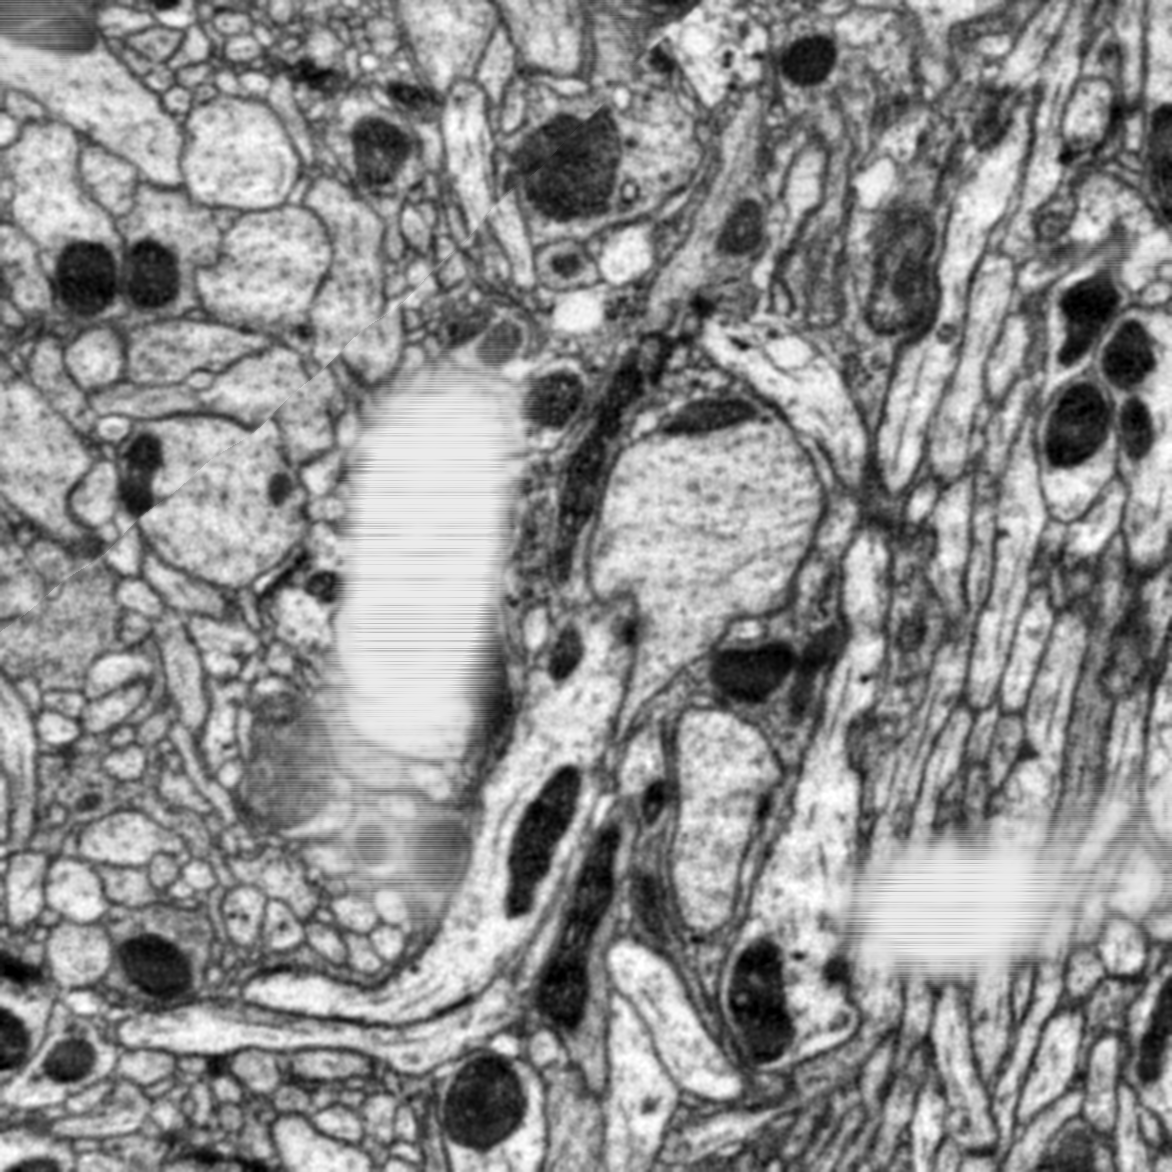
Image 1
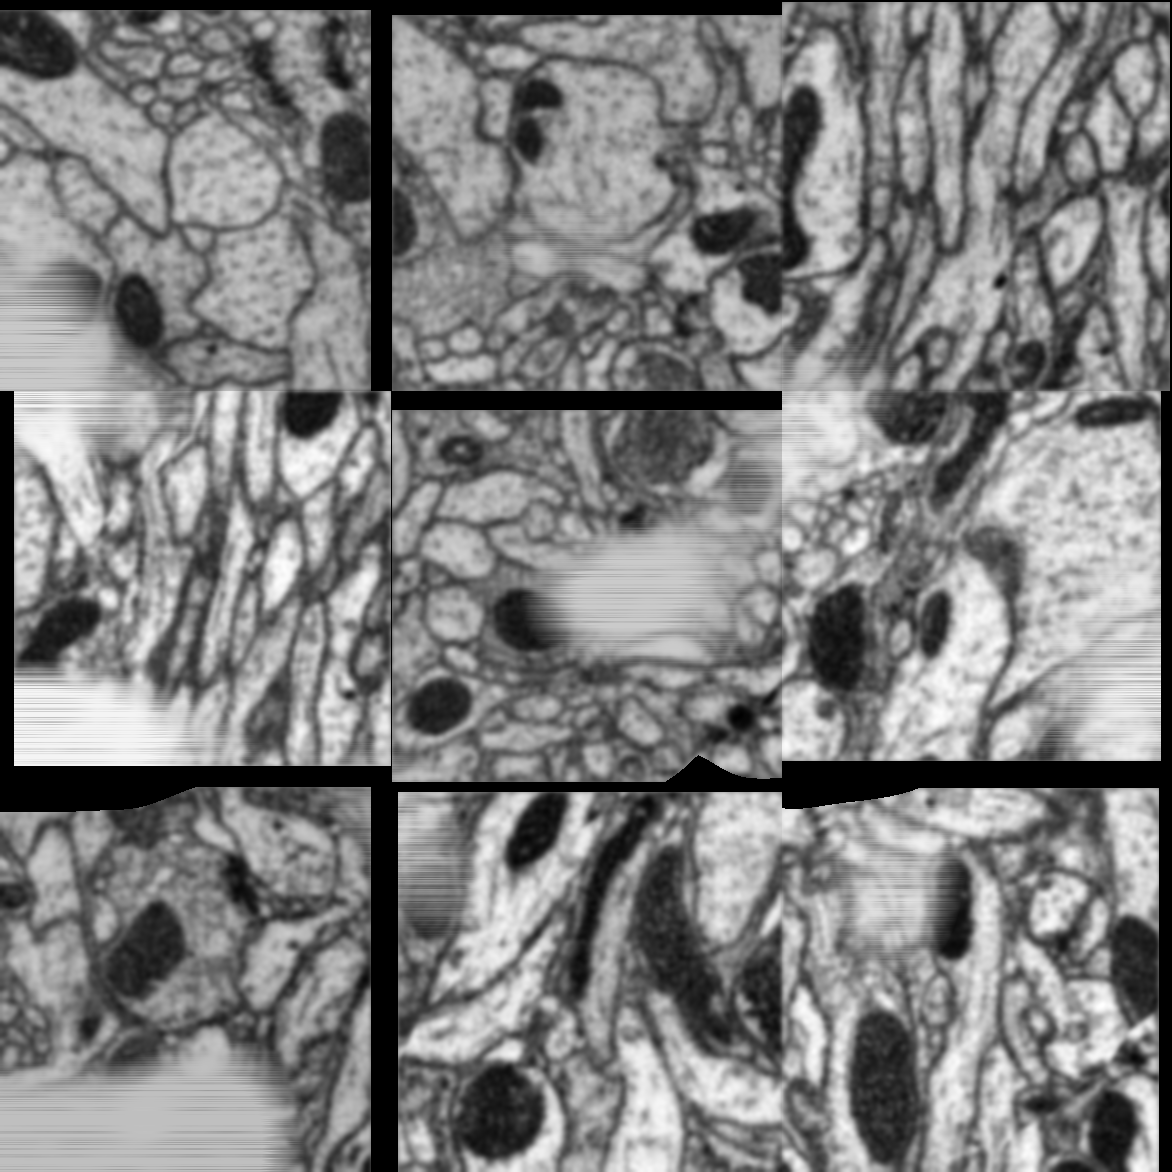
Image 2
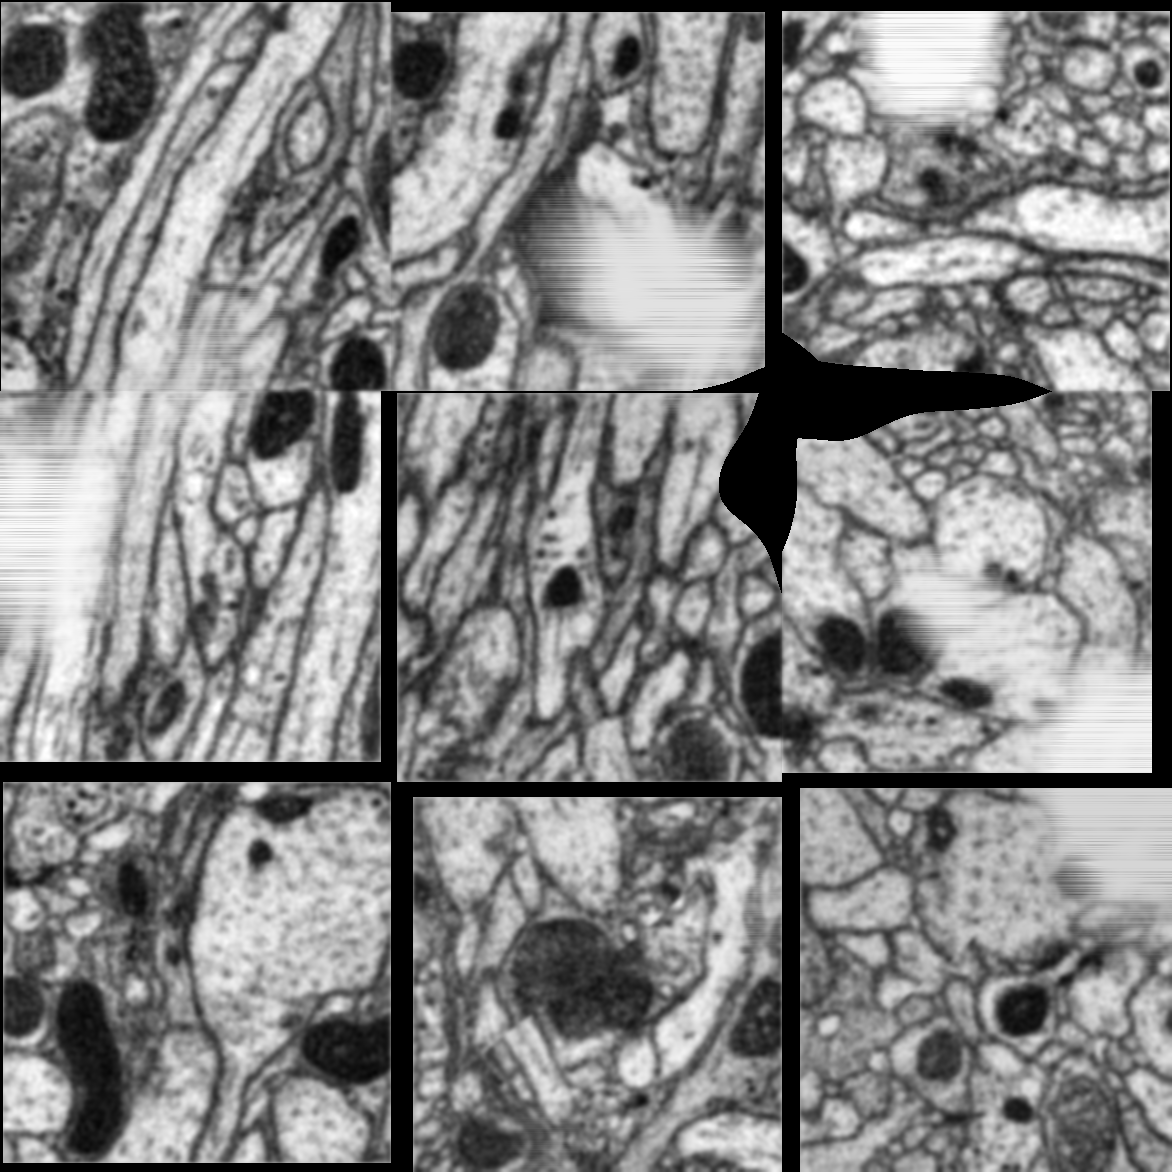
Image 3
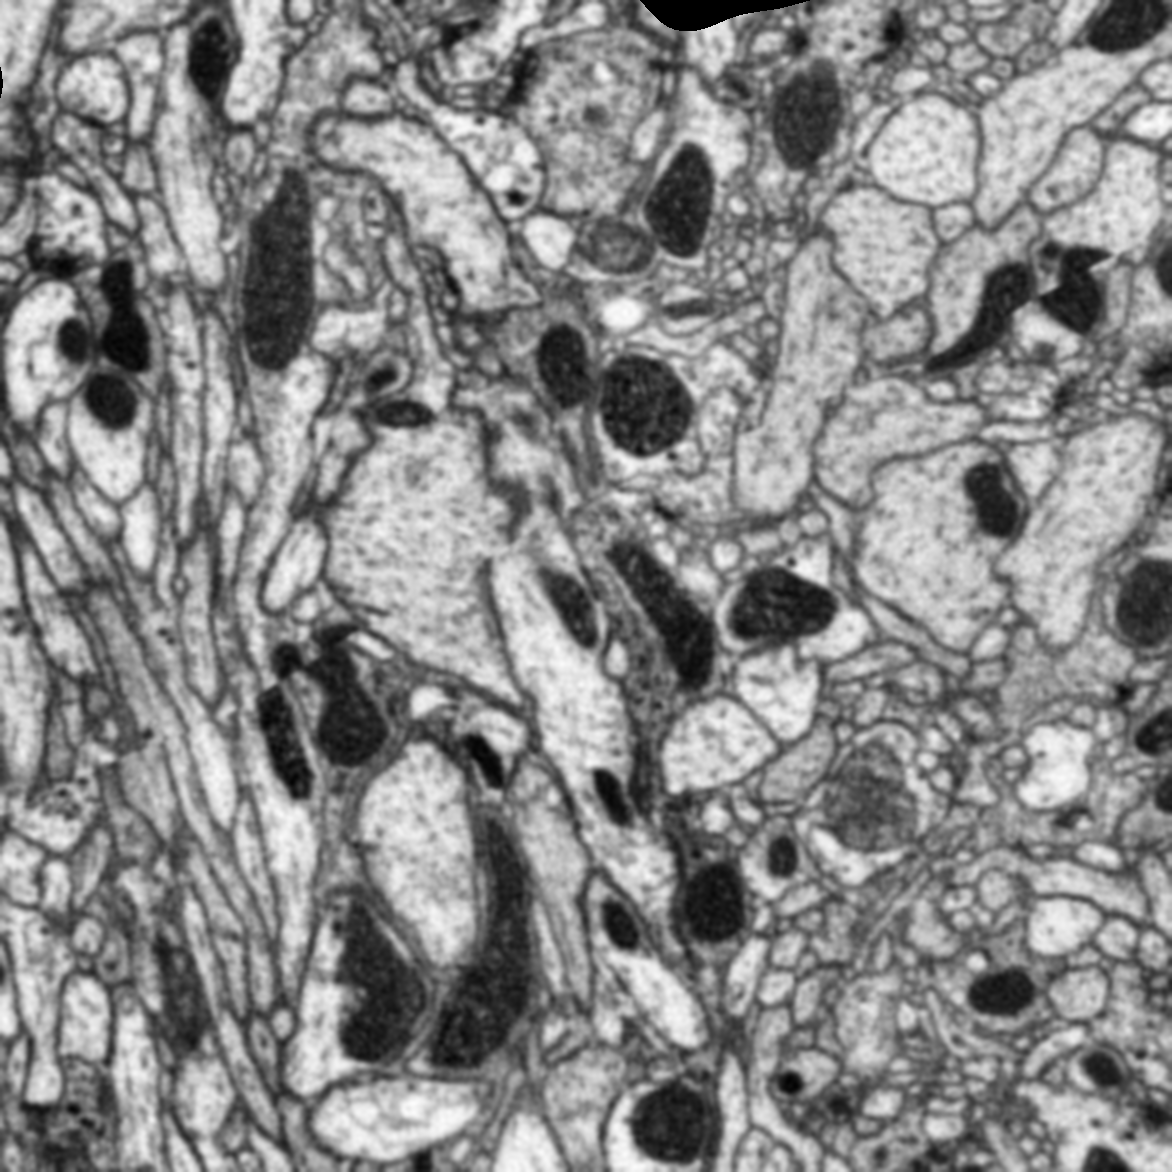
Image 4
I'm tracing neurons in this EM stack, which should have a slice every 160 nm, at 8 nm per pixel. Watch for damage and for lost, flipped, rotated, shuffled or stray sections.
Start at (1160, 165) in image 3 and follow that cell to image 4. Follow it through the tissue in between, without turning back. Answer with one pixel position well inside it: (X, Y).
(775, 987)

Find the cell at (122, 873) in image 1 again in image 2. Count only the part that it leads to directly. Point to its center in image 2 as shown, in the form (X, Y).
(510, 538)

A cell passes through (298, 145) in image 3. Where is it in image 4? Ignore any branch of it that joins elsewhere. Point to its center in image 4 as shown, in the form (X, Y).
(93, 86)

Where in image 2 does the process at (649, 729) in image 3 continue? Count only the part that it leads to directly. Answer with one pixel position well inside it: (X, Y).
(1068, 238)

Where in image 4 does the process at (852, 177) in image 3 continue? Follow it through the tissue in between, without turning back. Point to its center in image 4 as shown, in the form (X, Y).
(1078, 996)

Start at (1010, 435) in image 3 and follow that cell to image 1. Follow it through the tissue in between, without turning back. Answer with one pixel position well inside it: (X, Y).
(281, 97)

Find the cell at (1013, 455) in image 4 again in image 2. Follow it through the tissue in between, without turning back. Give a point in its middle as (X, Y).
(498, 95)

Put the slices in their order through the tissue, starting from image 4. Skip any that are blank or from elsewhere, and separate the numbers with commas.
4, 2, 1, 3

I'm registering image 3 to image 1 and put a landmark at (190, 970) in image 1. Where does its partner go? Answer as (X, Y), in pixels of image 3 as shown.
(970, 198)

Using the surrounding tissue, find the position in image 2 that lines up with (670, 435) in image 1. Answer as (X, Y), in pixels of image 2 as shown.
(1029, 434)

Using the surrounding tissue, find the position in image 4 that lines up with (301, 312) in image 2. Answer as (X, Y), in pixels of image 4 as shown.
(851, 284)

